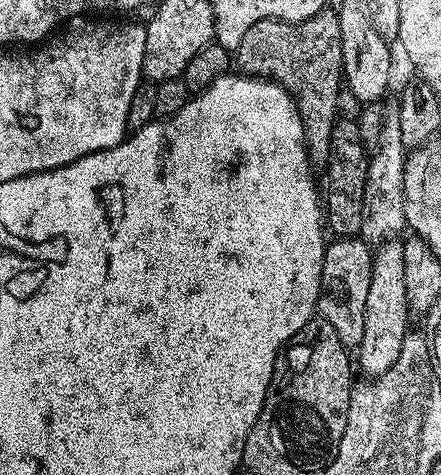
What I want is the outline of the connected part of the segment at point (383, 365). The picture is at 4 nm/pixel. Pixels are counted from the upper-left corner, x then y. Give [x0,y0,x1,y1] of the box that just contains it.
[355,242,411,377]

